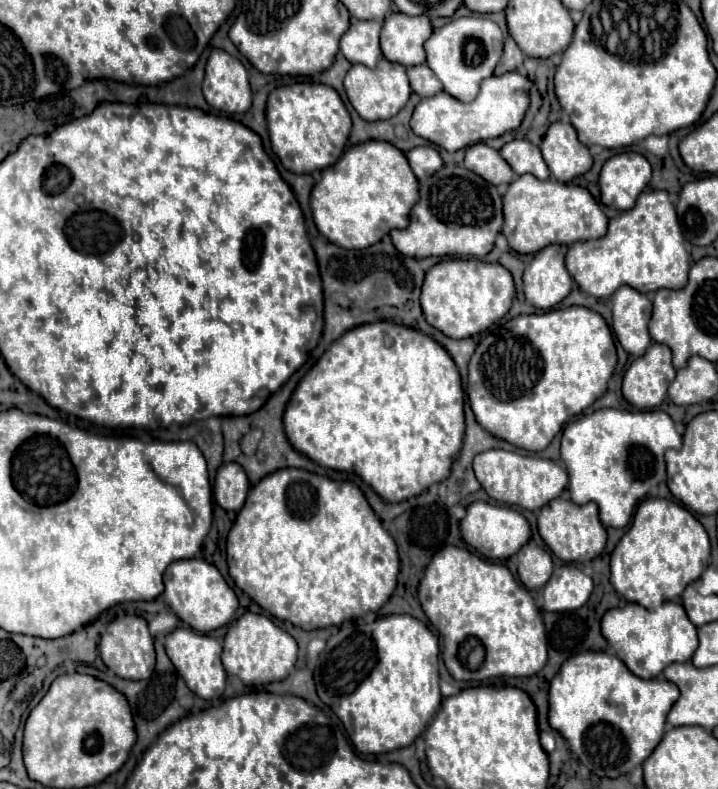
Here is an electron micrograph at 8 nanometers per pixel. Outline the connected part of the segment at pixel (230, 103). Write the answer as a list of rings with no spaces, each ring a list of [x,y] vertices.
[[[218,48],[208,58],[202,94],[212,108],[222,112],[246,112],[252,106],[246,68],[238,58]]]

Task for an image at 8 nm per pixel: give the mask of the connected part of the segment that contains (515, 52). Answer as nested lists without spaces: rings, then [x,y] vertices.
[[[508,36],[506,38],[506,44],[504,44],[504,56],[502,60],[498,62],[494,74],[496,76],[502,76],[506,72],[514,72],[514,70],[522,70],[522,60],[524,60],[524,54],[522,50],[516,46],[516,42]]]

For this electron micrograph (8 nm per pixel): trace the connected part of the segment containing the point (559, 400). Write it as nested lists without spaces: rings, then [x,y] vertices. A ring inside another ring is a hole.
[[[570,306],[518,316],[478,342],[468,364],[468,402],[476,422],[492,436],[538,452],[572,416],[606,392],[616,360],[608,324],[588,308]]]

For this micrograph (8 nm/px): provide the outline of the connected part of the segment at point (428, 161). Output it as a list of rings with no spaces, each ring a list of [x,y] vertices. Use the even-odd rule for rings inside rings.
[[[432,146],[412,148],[410,152],[406,152],[406,158],[408,158],[408,164],[410,164],[410,168],[418,180],[432,176],[442,166],[442,158]]]

